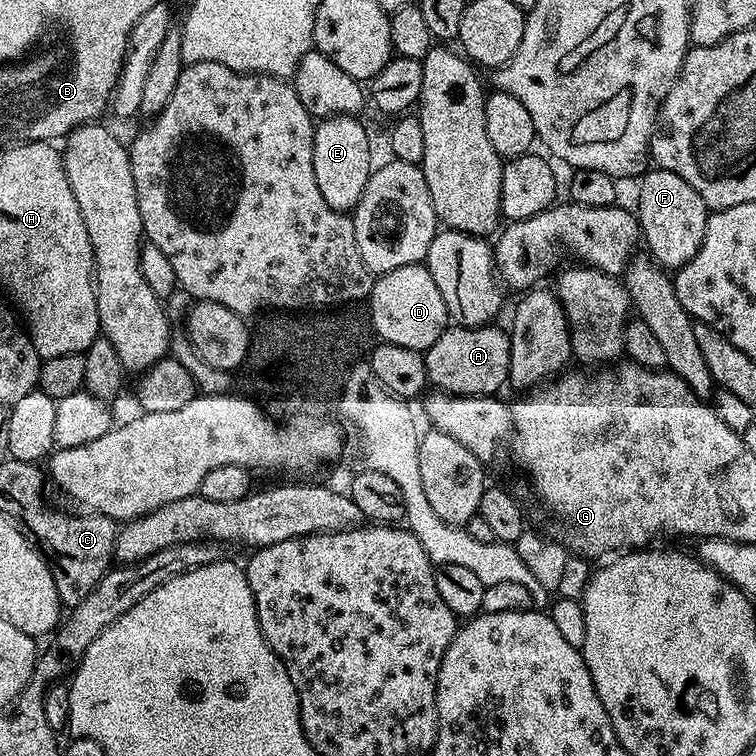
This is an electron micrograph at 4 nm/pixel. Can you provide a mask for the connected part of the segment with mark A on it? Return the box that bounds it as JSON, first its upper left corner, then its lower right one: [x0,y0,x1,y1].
[424,326,510,396]

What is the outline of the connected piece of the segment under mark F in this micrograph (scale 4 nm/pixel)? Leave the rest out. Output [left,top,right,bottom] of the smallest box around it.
[634,170,710,270]

